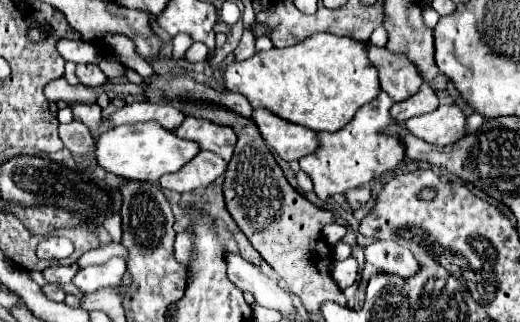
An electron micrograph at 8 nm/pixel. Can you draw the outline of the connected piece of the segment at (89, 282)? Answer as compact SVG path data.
M112 258L106 264L82 268L74 276L74 284L82 292L96 292L106 286L116 286L124 276L124 272L126 272L126 262L122 258Z

